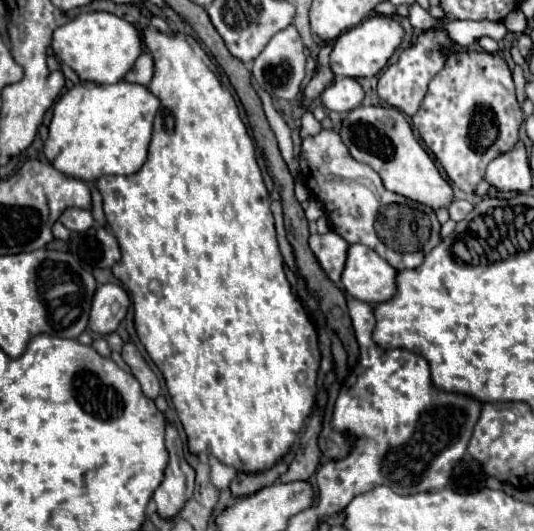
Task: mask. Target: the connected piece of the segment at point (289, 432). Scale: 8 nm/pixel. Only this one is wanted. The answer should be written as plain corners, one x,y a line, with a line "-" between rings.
156,29
144,31
144,43
154,57
154,77
148,89
162,101
162,107
154,121
152,143
146,163
128,177
106,175
96,181
102,199
106,221
110,223
122,251
122,259
112,267
114,277
130,291
134,303
134,323
138,337
164,375
171,403
184,425
188,437
188,449
192,455
214,455
220,463
230,465
244,473
260,473
274,467
286,453
290,453
296,437
304,429
306,419
312,413
316,401
316,373
320,367
318,333
310,323
302,303
292,293
290,281
284,275
284,259
276,241
274,217
270,213
270,195
264,187
260,167
256,163
254,143
238,115
236,101
230,91
226,91
218,79
218,71
206,51
190,35
164,35

